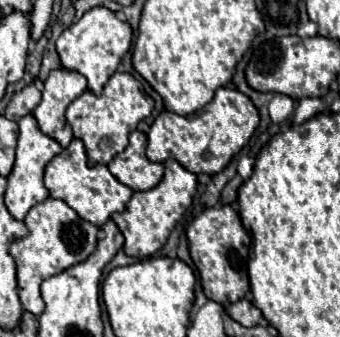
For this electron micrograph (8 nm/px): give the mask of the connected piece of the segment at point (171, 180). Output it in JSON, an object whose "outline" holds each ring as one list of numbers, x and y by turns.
{"outline":[[165,160,163,180,151,190,135,192,127,202,127,208,111,216,125,236,125,246,123,246,125,254,137,258,153,256,167,242,171,230,181,220,185,210,191,206,195,192,197,192,197,176,185,170,177,160]]}

